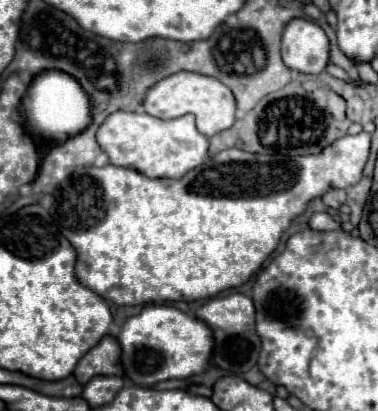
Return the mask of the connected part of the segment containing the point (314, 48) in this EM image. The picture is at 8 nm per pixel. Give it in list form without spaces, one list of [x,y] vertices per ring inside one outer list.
[[[292,19],[282,33],[282,61],[300,73],[322,73],[328,63],[328,37],[310,19]]]

